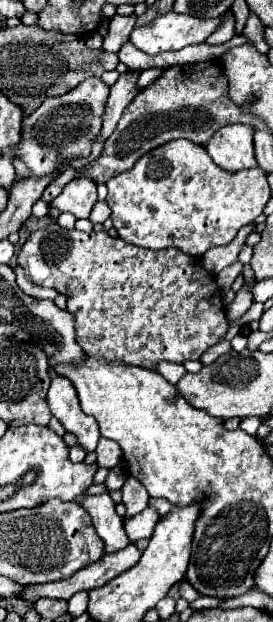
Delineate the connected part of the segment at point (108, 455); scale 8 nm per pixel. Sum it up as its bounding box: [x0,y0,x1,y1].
[96,437,123,468]

